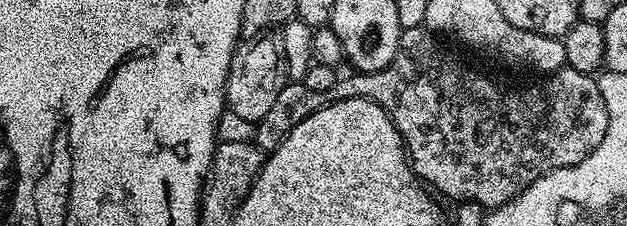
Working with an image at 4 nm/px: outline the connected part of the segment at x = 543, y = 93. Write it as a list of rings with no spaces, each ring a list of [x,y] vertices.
[[[423,26],[404,30],[399,35],[397,52],[385,69],[368,74],[351,72],[348,78],[340,77],[327,94],[313,92],[313,88],[305,88],[303,82],[288,80],[269,112],[265,112],[265,116],[255,123],[255,145],[265,152],[277,149],[285,136],[289,136],[289,132],[301,124],[301,120],[309,120],[313,112],[327,106],[329,99],[340,102],[342,98],[369,98],[393,120],[407,148],[407,161],[420,182],[432,191],[440,190],[447,198],[494,208],[507,205],[526,186],[549,172],[585,160],[585,156],[589,156],[589,152],[593,152],[601,140],[605,140],[609,112],[605,108],[598,81],[592,75],[577,72],[572,66],[565,65],[535,80],[539,82],[532,86],[523,86],[520,90],[502,90],[493,79],[479,75],[461,59],[454,58],[438,41],[442,42]]]

